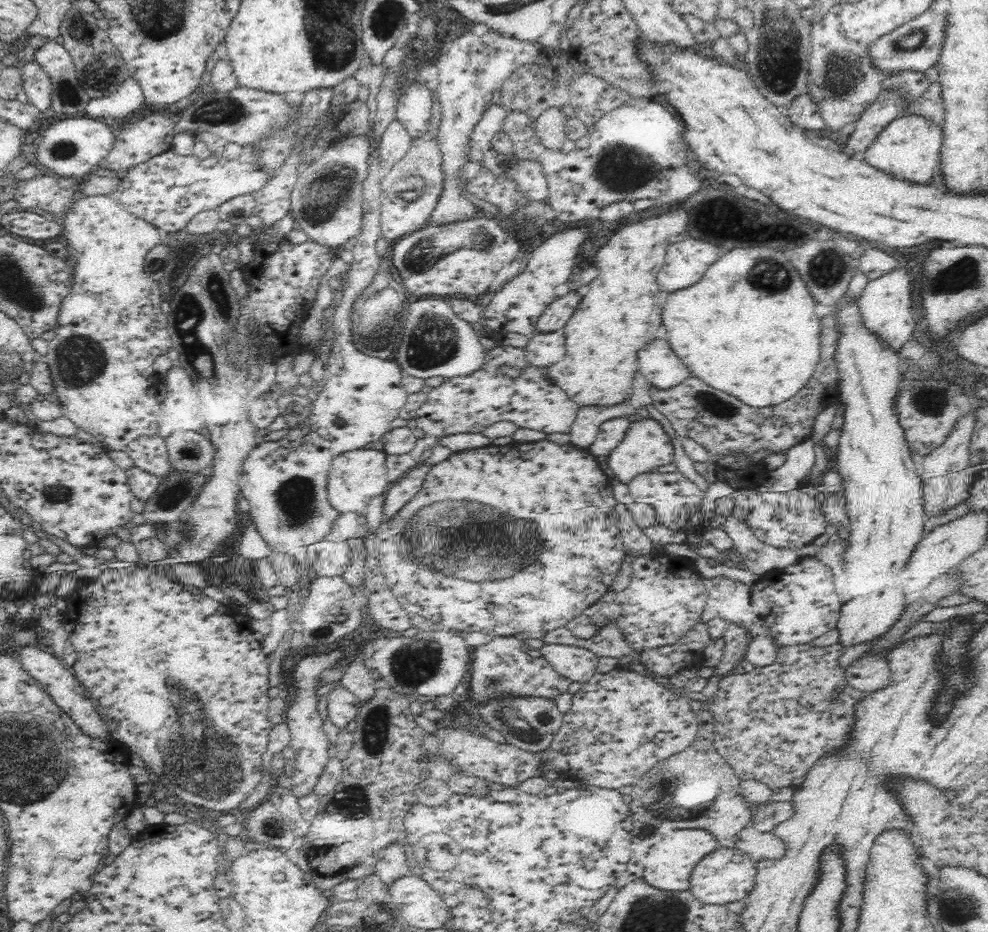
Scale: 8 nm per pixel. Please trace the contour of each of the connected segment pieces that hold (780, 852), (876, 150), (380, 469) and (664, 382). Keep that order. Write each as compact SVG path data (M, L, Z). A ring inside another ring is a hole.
M754 819L735 837L734 846L750 855L756 863L760 860L776 860L784 856L784 841L770 832L758 832L754 829Z
M924 111L919 114L900 116L879 132L870 148L866 150L866 160L868 164L872 164L874 168L886 174L892 174L896 178L914 184L926 184L932 180L934 170L938 166L938 148L941 148L940 144L944 142L944 131L941 130L941 125L940 119Z
M366 446L339 454L332 461L326 492L328 501L342 518L346 514L350 514L350 518L352 518L354 510L358 512L356 517L363 517L368 514L372 506L378 503L389 489L391 484L387 479L386 456L387 453L381 447Z
M665 338L655 339L643 346L638 352L636 362L638 376L644 374L644 378L639 380L640 383L644 380L644 385L653 385L660 390L672 388L690 376L688 368L672 352L672 347Z

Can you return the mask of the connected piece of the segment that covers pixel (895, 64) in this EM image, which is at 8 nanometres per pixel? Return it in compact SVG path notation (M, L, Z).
M932 7L921 15L896 28L886 36L880 36L870 44L870 57L875 68L881 72L896 73L910 70L912 72L934 73L935 67L944 44L944 30L946 30L944 7Z

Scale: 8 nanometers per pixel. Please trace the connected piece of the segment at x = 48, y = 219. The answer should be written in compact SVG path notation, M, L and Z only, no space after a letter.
M18 210L14 214L2 216L2 224L10 232L18 236L26 236L26 238L36 238L36 240L48 240L48 238L58 236L63 226L60 226L56 220L60 218L33 210L28 210L28 212Z

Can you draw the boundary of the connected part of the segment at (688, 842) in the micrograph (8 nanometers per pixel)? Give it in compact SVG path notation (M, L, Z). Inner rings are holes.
M682 829L664 832L654 842L656 857L643 862L638 867L639 880L645 885L668 892L689 890L690 878L694 867L714 849L718 848L717 840L708 830Z

